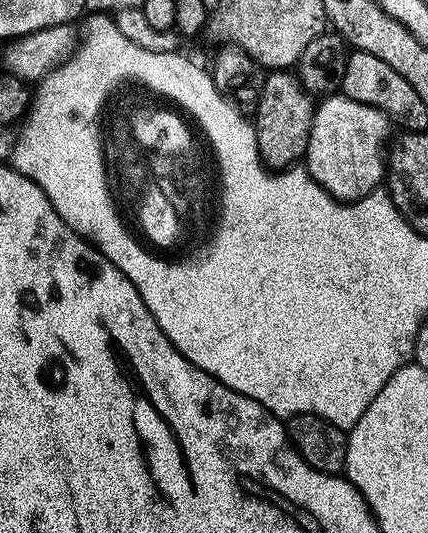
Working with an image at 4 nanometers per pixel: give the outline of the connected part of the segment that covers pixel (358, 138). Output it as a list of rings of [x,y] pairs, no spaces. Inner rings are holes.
[[[343,93],[323,96],[315,104],[315,108],[316,112],[310,125],[310,141],[302,160],[312,180],[333,199],[341,201],[355,201],[377,190],[386,175],[386,148],[390,143],[388,116],[370,105],[362,105],[362,101],[346,97]]]

